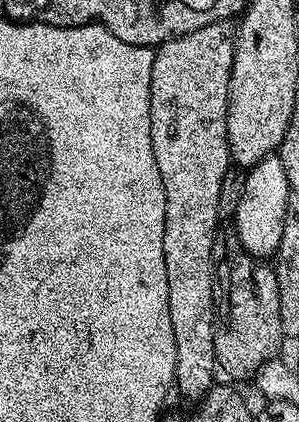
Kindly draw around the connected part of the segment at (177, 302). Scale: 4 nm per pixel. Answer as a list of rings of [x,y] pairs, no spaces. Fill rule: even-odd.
[[[204,23],[201,29],[193,28],[191,31],[177,35],[170,41],[164,42],[155,50],[152,58],[152,78],[150,79],[150,135],[154,147],[154,157],[158,163],[158,171],[162,175],[162,187],[166,195],[166,223],[164,224],[164,258],[166,259],[166,277],[168,279],[168,302],[170,303],[170,321],[174,327],[174,341],[176,343],[176,380],[175,388],[180,388],[180,393],[190,400],[199,402],[214,384],[212,376],[218,373],[214,339],[218,321],[218,301],[212,298],[214,293],[214,261],[212,265],[212,252],[216,249],[216,221],[220,217],[218,211],[218,195],[222,191],[222,179],[230,168],[230,150],[228,147],[228,95],[232,88],[232,64],[236,58],[236,45],[234,37],[228,34],[227,24]]]

